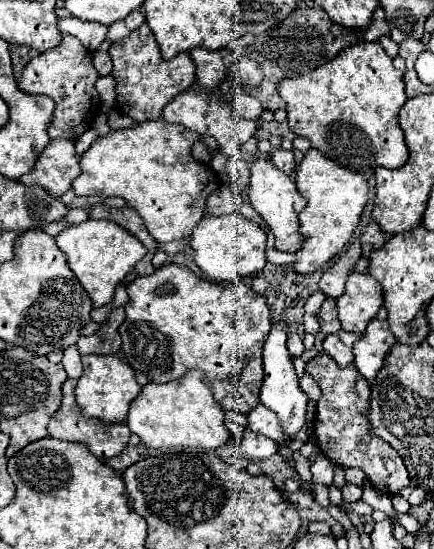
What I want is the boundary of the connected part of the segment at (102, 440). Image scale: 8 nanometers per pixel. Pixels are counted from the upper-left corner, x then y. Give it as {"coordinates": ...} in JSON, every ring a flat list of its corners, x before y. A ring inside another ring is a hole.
{"coordinates":[[68,378,64,384,62,384,62,406,56,410,54,418,50,420,48,424,48,432,52,438,58,438,58,440,68,440,68,442,84,442,90,452,96,456,96,458,112,458,112,456,118,456,126,446,128,446,128,438,130,438,130,428,126,426,126,422,114,422,114,424,104,424,100,422,98,418,86,418,82,414,82,408,78,406,76,398,74,398,74,386,76,386,76,380,74,378]]}

